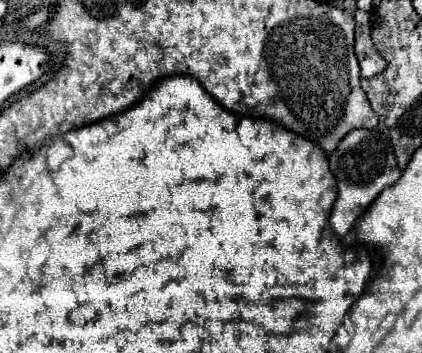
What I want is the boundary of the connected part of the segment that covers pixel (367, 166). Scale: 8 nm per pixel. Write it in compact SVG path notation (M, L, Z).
M360 128L356 132L350 132L338 144L336 152L328 156L328 160L330 160L330 170L338 182L338 200L332 208L330 226L340 238L344 238L354 228L358 216L362 216L370 208L370 204L378 198L378 194L384 188L392 186L402 176L402 172L396 164L396 156L388 136L384 136L378 130Z

